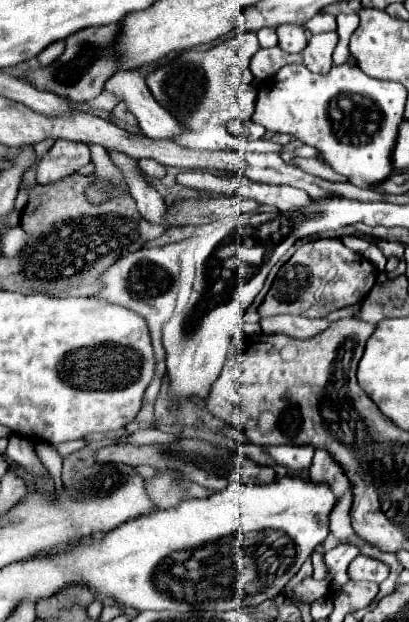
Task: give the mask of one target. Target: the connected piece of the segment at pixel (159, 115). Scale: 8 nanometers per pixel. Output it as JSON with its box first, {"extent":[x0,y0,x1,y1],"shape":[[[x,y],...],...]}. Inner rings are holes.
{"extent":[105,70,187,140],"shape":[[[123,70],[115,72],[111,80],[105,84],[105,90],[125,100],[129,110],[135,114],[141,132],[147,138],[167,140],[167,138],[175,138],[187,132],[187,128],[153,98],[139,70],[137,72],[123,72]]]}

